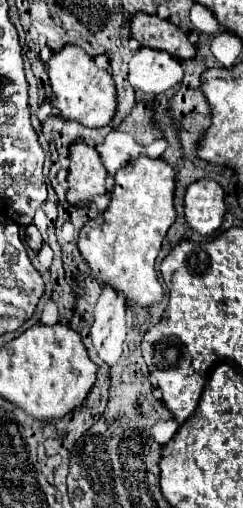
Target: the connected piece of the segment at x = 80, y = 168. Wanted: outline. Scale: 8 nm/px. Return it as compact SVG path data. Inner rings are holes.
M78 142L70 146L70 170L68 170L68 202L86 206L98 194L106 194L106 168L96 148Z

